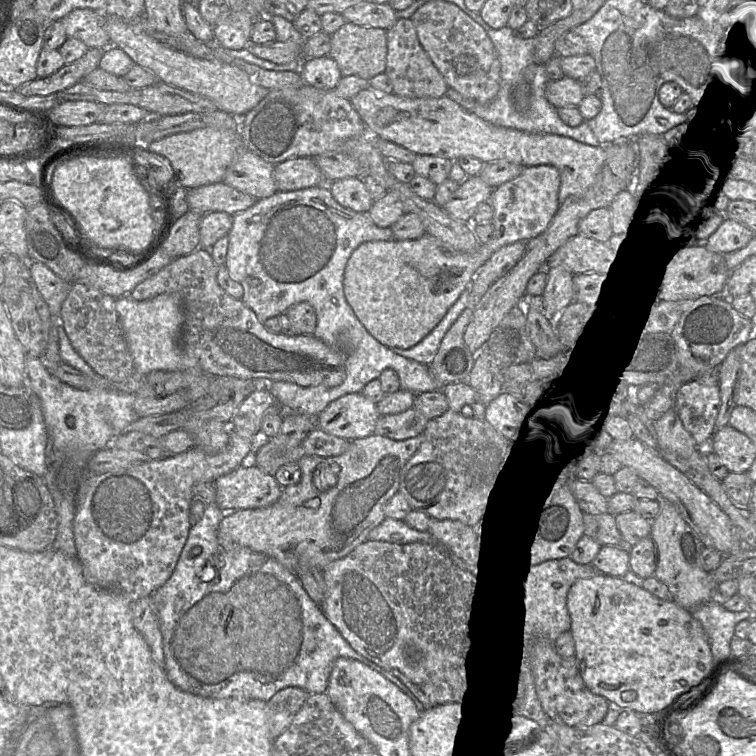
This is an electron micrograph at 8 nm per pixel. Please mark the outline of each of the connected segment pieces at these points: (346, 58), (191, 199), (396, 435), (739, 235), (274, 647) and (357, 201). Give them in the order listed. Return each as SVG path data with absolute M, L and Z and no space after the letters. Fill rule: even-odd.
M346 22L331 35L331 49L328 56L335 60L342 77L354 75L370 81L378 74L385 73L387 53L387 30Z
M223 182L188 189L187 193L189 208L201 214L226 212L236 215L253 206L257 200Z
M411 407L398 414L381 416L376 423L374 434L402 441L422 434L428 421L422 413Z
M722 217L703 245L712 252L725 255L746 246L754 235L746 226Z
M205 503L205 507L201 520L190 529L172 576L151 595L162 633L164 670L177 688L206 698L256 699L265 702L286 687L299 687L310 694L323 693L327 691L335 660L348 657L384 675L417 704L419 711L425 710L399 678L350 646L308 595L296 575L280 562L246 547L240 547L235 553L224 553L217 535L226 513L216 503ZM195 547L200 547L201 552L192 556Z
M361 177L330 182L330 191L340 205L356 212L368 213L374 203Z

